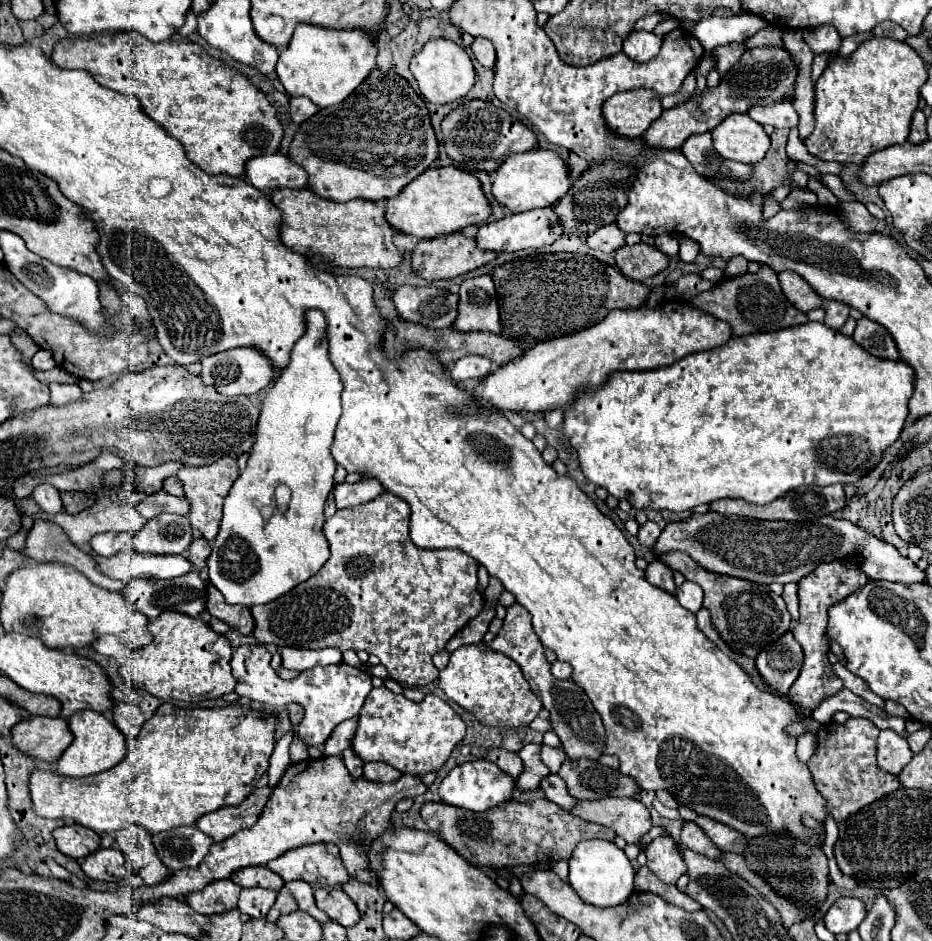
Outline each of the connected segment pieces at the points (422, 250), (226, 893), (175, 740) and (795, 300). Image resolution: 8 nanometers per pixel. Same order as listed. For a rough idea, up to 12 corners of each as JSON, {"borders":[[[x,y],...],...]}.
{"borders":[[[459,232],[421,240],[411,270],[427,282],[467,274],[497,254]],[[215,880],[185,896],[199,914],[229,912],[237,906],[239,886]],[[161,704],[115,768],[35,768],[33,812],[149,834],[239,806],[275,718]],[[779,272],[783,294],[803,312],[821,308],[823,298],[799,274]]]}

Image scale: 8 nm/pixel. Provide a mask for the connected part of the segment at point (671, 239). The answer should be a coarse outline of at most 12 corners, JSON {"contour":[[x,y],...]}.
{"contour":[[661,234],[655,238],[659,252],[675,256],[679,242],[675,234]]}

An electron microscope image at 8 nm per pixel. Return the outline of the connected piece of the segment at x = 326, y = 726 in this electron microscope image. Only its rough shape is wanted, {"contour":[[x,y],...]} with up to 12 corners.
{"contour":[[261,644],[239,646],[235,692],[303,706],[297,734],[323,746],[373,688],[345,662],[281,680]]}

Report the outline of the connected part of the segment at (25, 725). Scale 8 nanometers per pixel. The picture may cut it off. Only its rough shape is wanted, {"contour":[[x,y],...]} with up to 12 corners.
{"contour":[[63,718],[15,724],[15,748],[55,762],[73,742]]}

